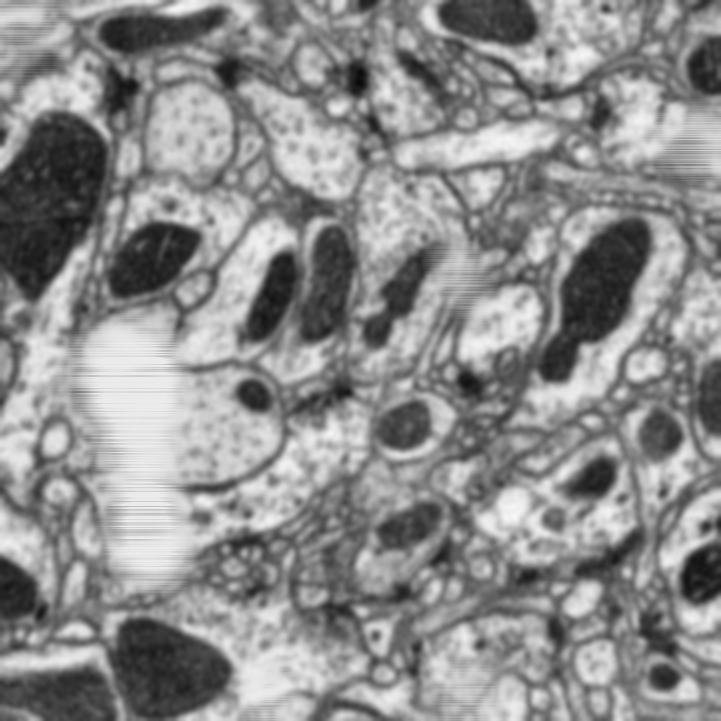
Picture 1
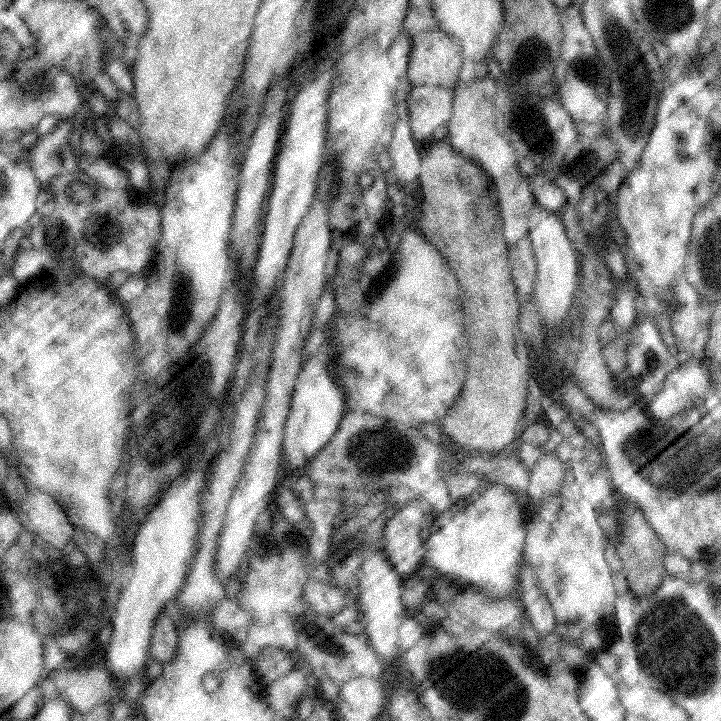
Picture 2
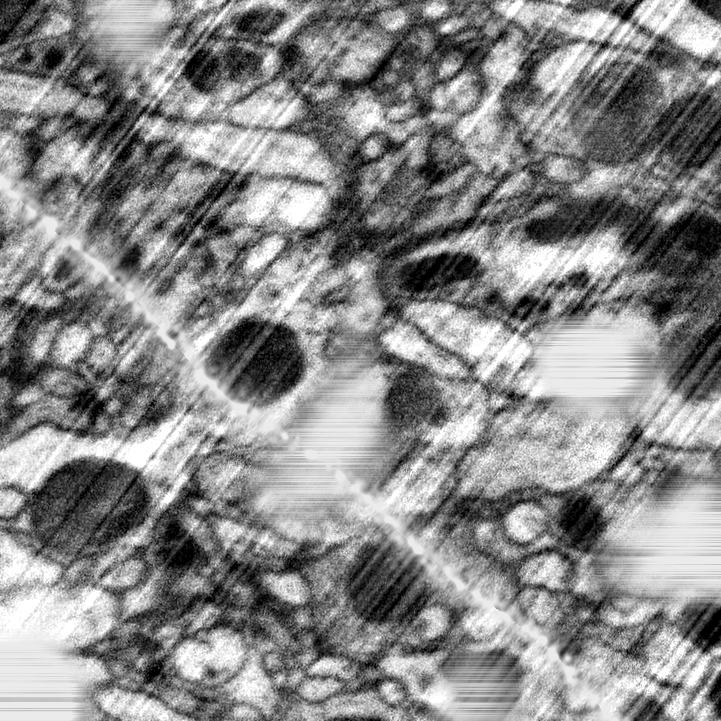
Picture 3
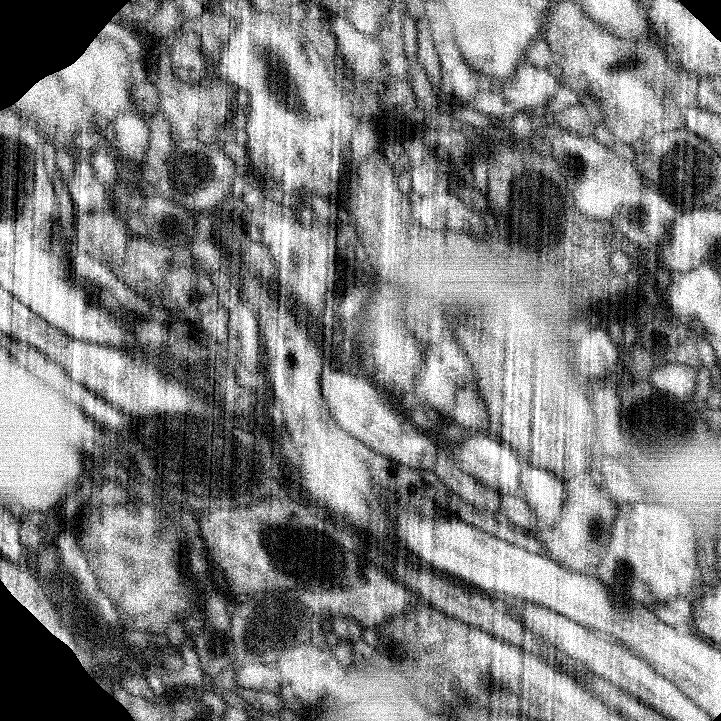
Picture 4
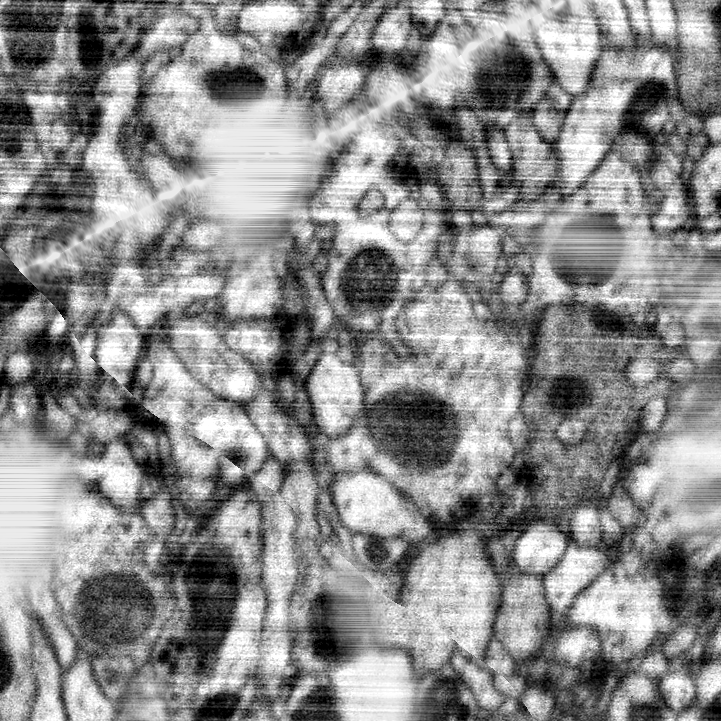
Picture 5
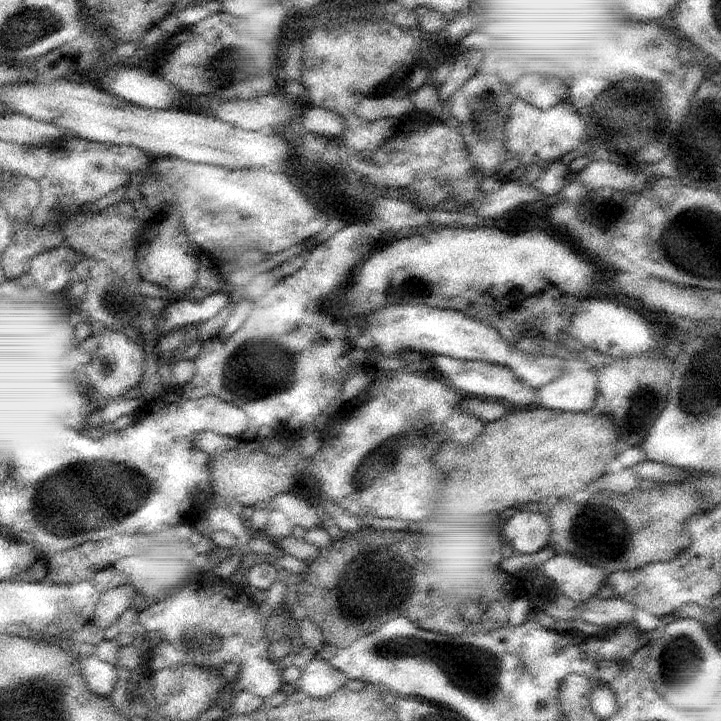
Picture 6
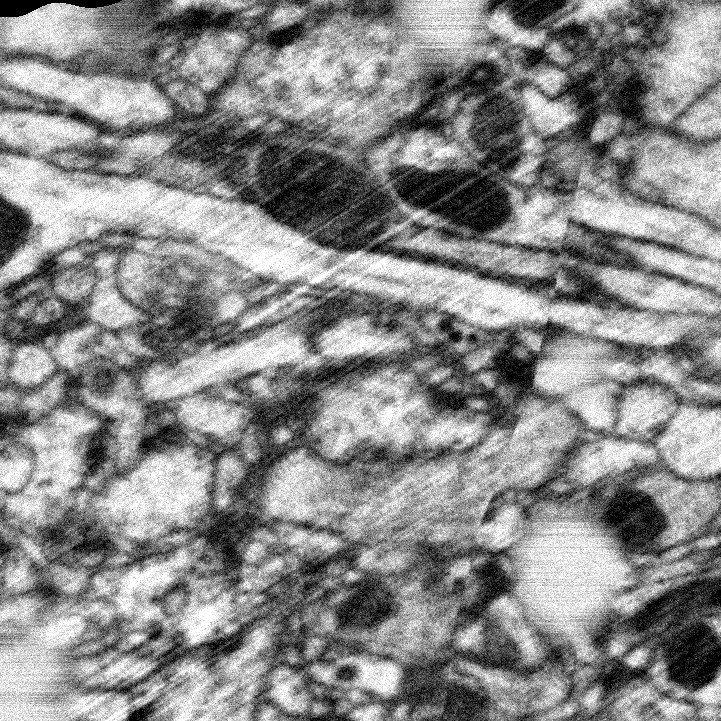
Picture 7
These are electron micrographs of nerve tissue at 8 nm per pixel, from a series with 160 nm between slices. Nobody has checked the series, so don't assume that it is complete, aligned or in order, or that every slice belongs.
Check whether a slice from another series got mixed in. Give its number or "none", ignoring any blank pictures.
1

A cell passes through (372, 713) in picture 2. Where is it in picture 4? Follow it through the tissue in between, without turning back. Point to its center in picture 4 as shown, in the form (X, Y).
(131, 134)

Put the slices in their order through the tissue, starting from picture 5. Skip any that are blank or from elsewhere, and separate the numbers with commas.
5, 3, 6, 4, 7, 2

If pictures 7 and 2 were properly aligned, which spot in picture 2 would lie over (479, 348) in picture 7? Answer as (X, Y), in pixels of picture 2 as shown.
(338, 255)

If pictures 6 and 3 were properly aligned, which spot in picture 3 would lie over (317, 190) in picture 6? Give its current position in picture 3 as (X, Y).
(309, 182)

